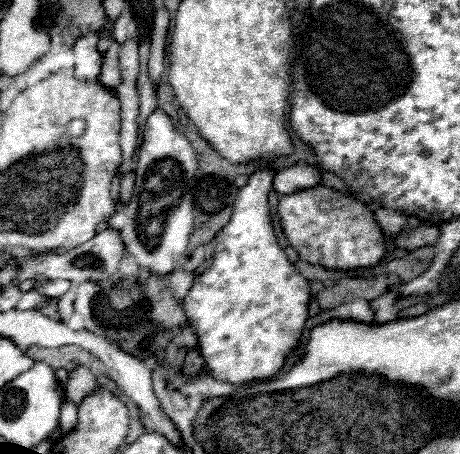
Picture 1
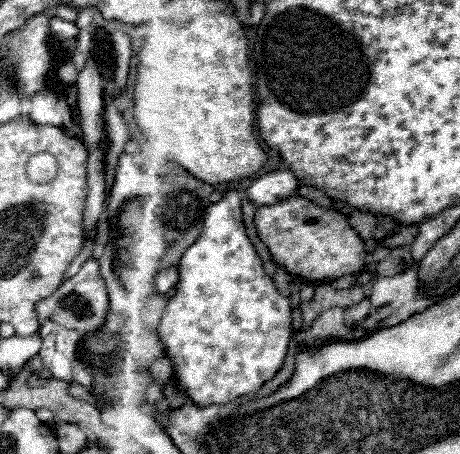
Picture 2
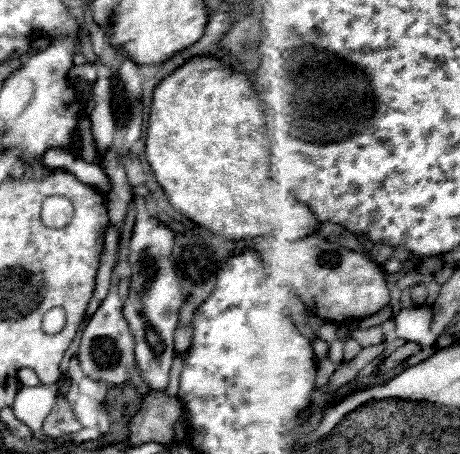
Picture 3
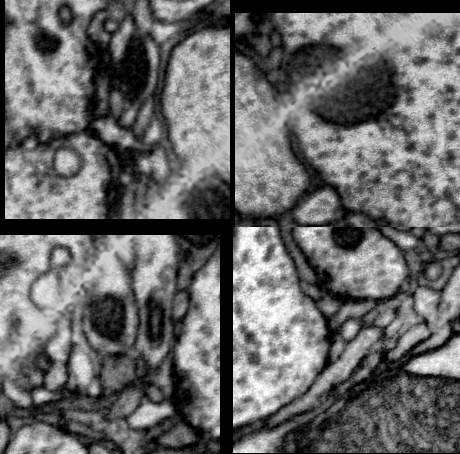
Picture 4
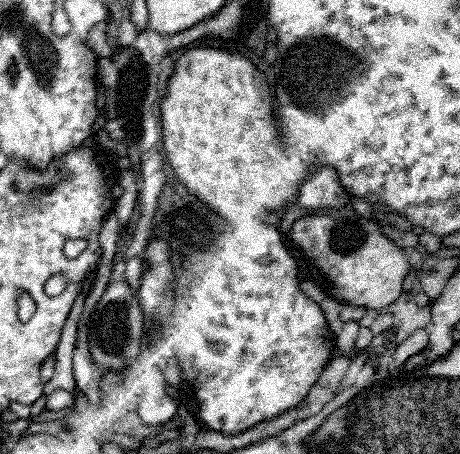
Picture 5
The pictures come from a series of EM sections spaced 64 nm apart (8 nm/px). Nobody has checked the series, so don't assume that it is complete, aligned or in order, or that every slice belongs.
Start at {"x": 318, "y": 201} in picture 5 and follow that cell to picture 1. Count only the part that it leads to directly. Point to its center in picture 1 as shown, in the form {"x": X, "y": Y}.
{"x": 296, "y": 178}

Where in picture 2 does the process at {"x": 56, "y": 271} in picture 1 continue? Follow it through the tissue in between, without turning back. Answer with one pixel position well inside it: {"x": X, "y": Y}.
{"x": 81, "y": 304}

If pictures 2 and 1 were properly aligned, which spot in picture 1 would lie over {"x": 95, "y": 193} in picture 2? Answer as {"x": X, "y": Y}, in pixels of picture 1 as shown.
{"x": 128, "y": 155}

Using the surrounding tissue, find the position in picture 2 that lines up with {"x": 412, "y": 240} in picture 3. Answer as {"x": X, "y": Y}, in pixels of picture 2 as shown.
{"x": 396, "y": 208}

